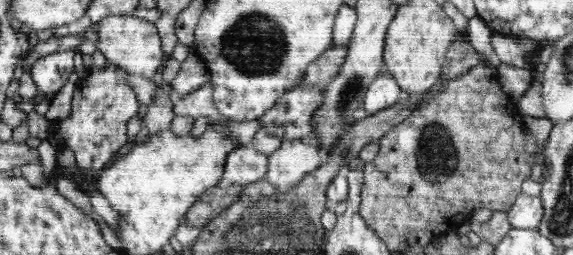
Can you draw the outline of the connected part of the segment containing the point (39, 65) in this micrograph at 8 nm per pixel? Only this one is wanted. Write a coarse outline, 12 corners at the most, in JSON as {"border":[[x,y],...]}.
{"border":[[68,49],[34,61],[30,74],[42,95],[54,95],[75,70]]}

